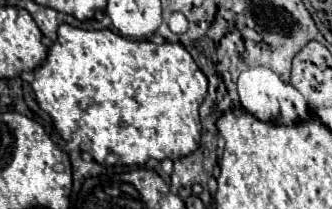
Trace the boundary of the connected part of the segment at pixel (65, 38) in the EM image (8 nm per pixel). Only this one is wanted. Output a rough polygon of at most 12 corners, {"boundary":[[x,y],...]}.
{"boundary":[[61,24],[31,86],[101,166],[199,148],[183,44]]}

